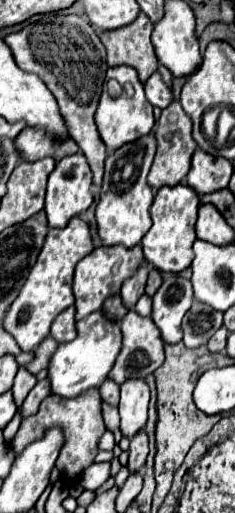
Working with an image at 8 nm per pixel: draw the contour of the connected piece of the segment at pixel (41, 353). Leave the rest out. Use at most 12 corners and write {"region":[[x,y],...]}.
{"region":[[46,338],[36,350],[34,360],[24,368],[38,376],[46,370],[56,350],[56,340]]}

